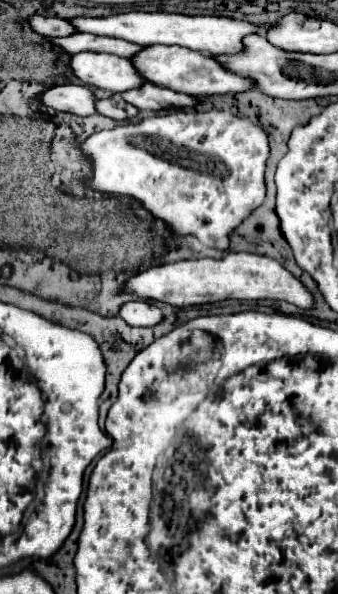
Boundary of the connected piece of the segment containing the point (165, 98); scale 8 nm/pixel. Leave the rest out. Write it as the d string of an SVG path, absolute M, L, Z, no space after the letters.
M152 83L142 85L140 89L132 89L128 93L122 93L122 99L138 109L150 109L150 111L162 111L162 109L186 109L196 107L200 99L192 95L184 95L166 87L158 87Z

